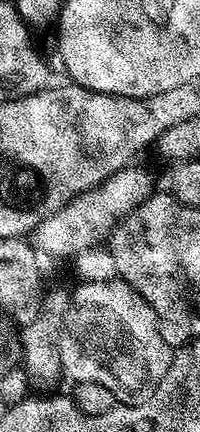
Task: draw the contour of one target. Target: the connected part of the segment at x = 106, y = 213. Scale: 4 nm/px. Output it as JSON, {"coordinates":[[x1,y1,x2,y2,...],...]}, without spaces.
{"coordinates":[[134,163,115,171,115,175,111,175,91,191,76,197,57,214,42,220,31,234,31,244,37,253,45,257,47,255,73,259,98,246,114,225,118,225,135,206,144,203,146,197,154,192,154,178,149,178,139,166,140,164]]}

